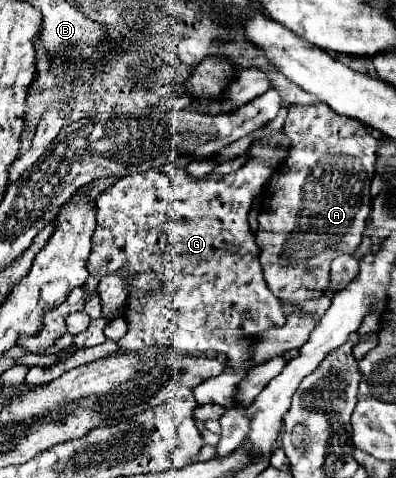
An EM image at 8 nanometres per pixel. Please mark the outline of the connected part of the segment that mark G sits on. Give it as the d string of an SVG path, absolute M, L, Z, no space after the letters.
M280 129L272 131L266 139L252 141L252 145L248 147L248 153L252 157L232 175L212 173L196 183L190 179L186 169L180 169L174 163L166 163L146 173L120 177L96 199L98 227L92 239L94 247L88 259L88 271L92 275L108 275L116 269L126 267L132 273L126 299L128 333L118 341L120 349L138 351L152 345L166 345L182 351L206 351L212 347L228 355L226 369L220 375L206 379L204 383L194 387L194 397L199 405L218 403L226 407L224 415L220 417L222 433L216 455L228 455L228 451L234 451L246 439L246 433L250 433L248 409L236 401L236 393L238 383L252 369L256 335L272 327L282 327L286 323L286 317L280 309L280 299L270 293L262 277L262 267L258 261L260 249L248 227L248 211L252 207L252 199L254 195L264 191L268 179L276 169L272 163L268 163L268 157L286 153L286 149L282 147L284 139L288 139L288 135L284 133L284 129Z

